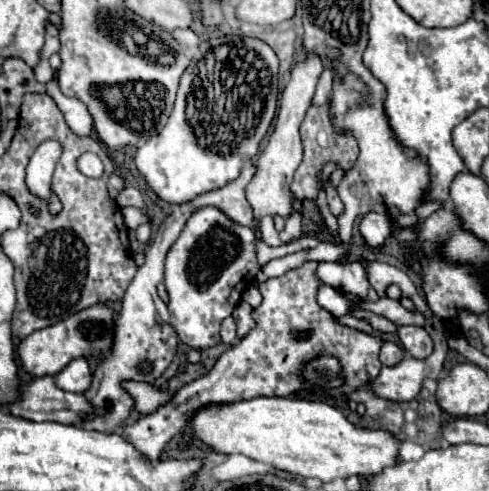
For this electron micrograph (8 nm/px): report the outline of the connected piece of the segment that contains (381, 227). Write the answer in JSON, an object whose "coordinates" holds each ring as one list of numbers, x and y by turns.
{"coordinates":[[374,211,366,213,366,215,360,219,358,229,360,229,362,237,366,239,366,243,368,243,370,247,380,247,380,245,384,243,384,239,392,233,388,219,386,219,384,215,380,215,380,213,374,213]]}

